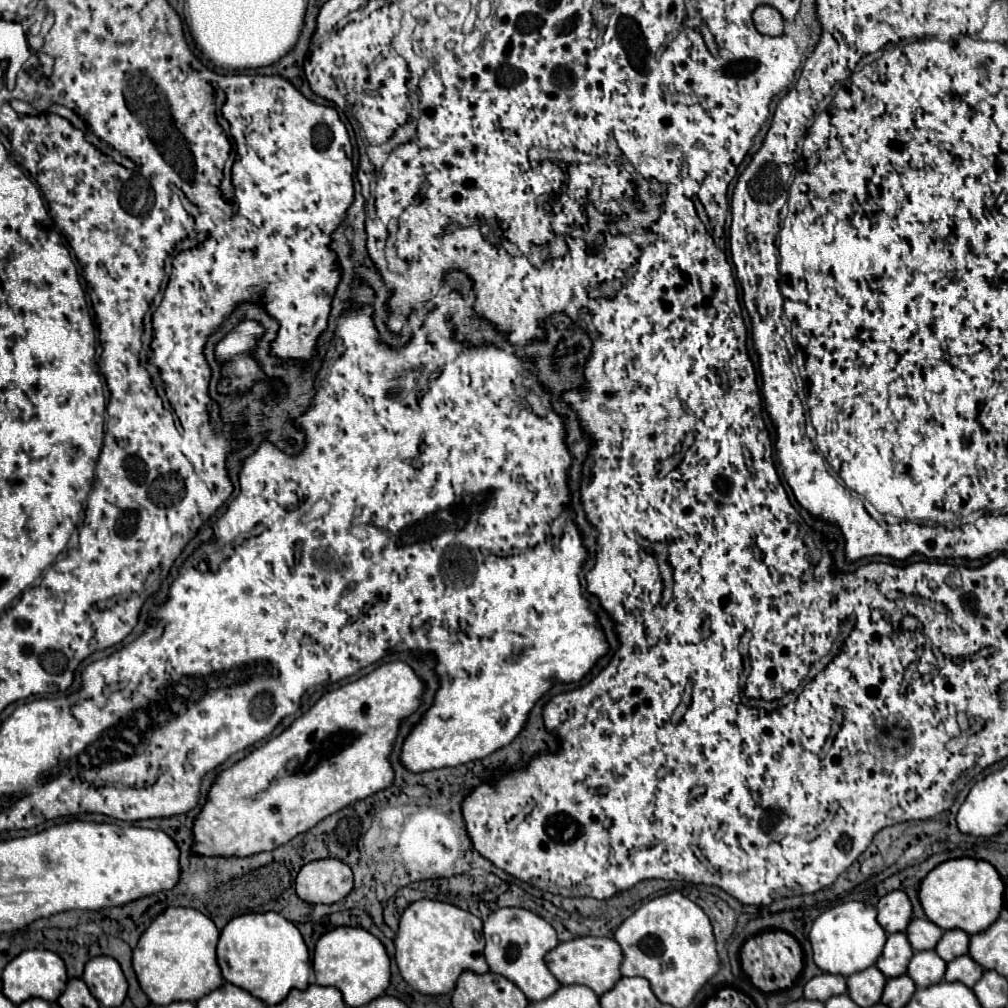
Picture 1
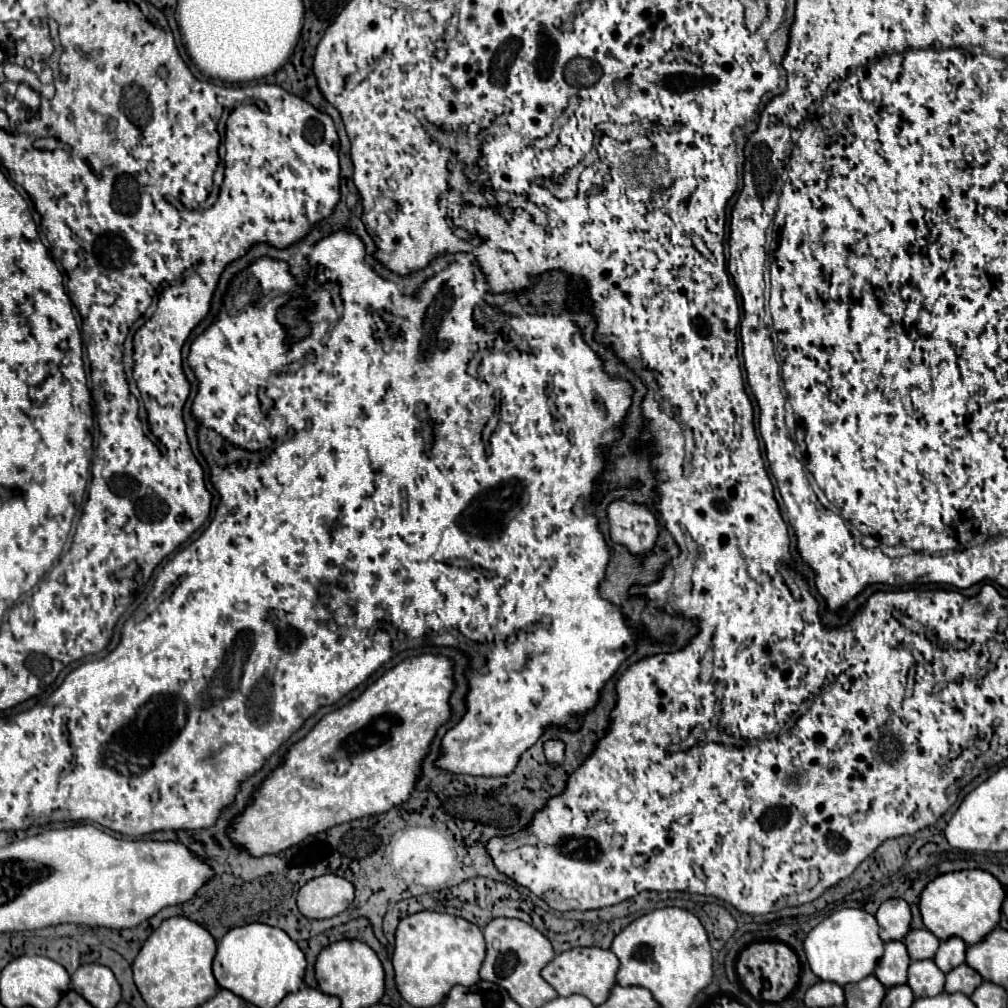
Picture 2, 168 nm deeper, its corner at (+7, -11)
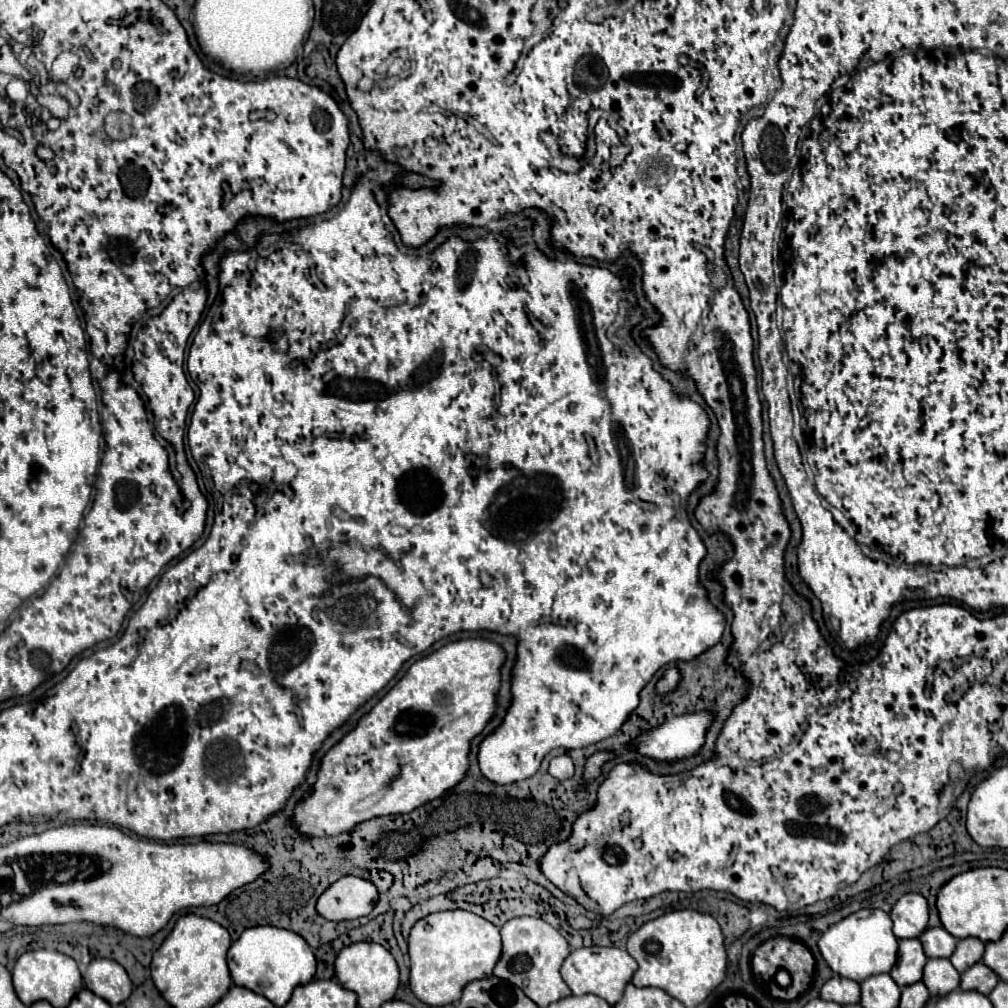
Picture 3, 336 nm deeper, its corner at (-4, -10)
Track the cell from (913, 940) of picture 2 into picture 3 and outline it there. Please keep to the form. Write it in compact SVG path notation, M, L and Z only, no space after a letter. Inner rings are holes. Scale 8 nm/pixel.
M929 927L919 941L923 943L927 957L951 957L957 945L957 939L947 933L943 927Z

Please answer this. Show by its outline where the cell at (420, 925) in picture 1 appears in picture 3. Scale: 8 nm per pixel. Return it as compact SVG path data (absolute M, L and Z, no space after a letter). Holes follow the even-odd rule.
M439 911L415 923L408 938L411 991L427 1005L449 1005L461 997L467 983L491 977L501 957L499 927L469 911Z

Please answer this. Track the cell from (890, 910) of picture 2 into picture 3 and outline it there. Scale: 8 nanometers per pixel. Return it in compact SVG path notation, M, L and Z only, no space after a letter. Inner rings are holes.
M905 893L891 909L891 919L897 939L919 937L927 929L929 921L927 899L919 893Z

